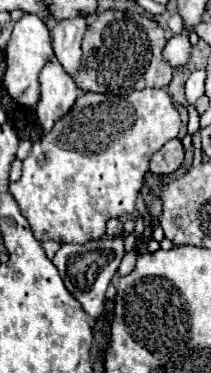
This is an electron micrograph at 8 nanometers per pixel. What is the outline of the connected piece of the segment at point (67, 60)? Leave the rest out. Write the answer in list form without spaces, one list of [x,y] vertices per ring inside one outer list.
[[[84,16],[68,18],[64,22],[60,20],[52,28],[54,54],[56,54],[58,62],[60,62],[60,66],[64,68],[64,72],[68,72],[72,78],[80,70],[84,32],[86,32],[86,20],[84,20]]]

